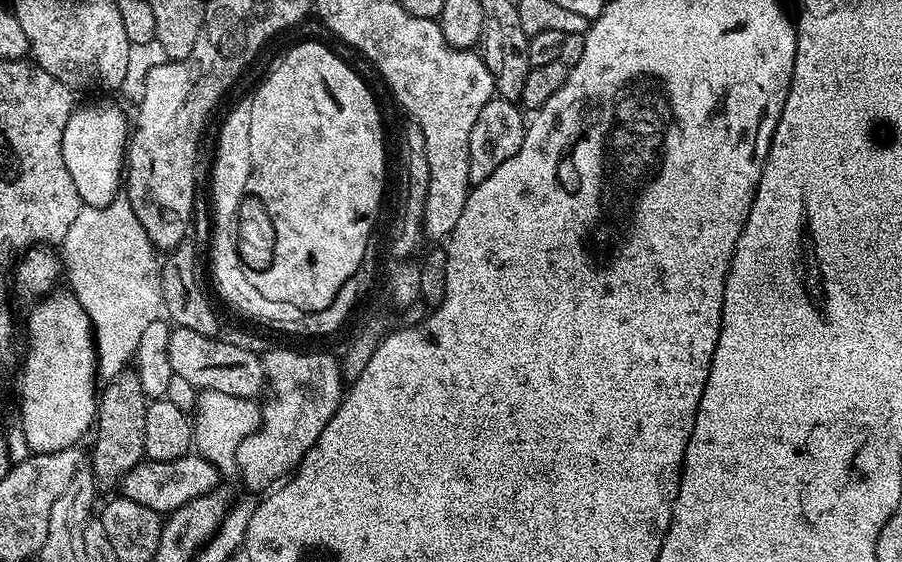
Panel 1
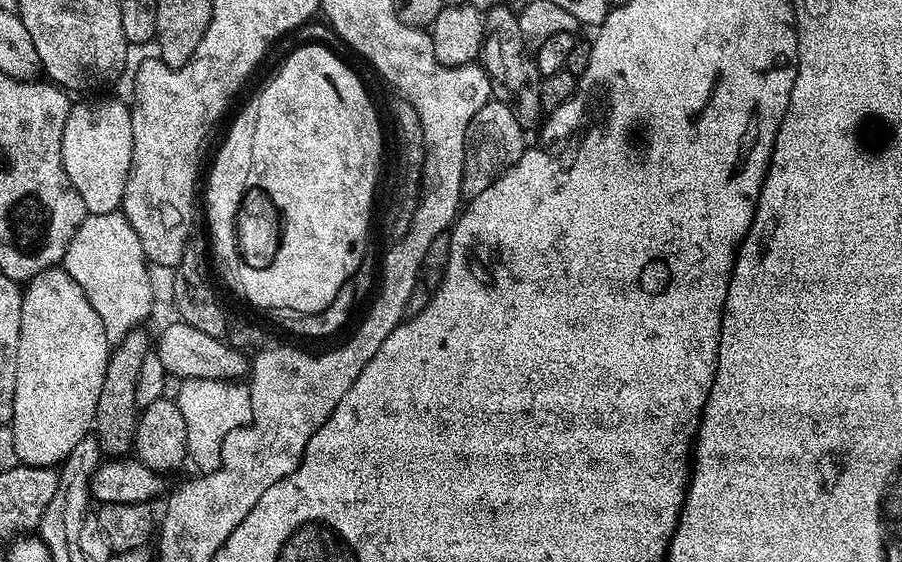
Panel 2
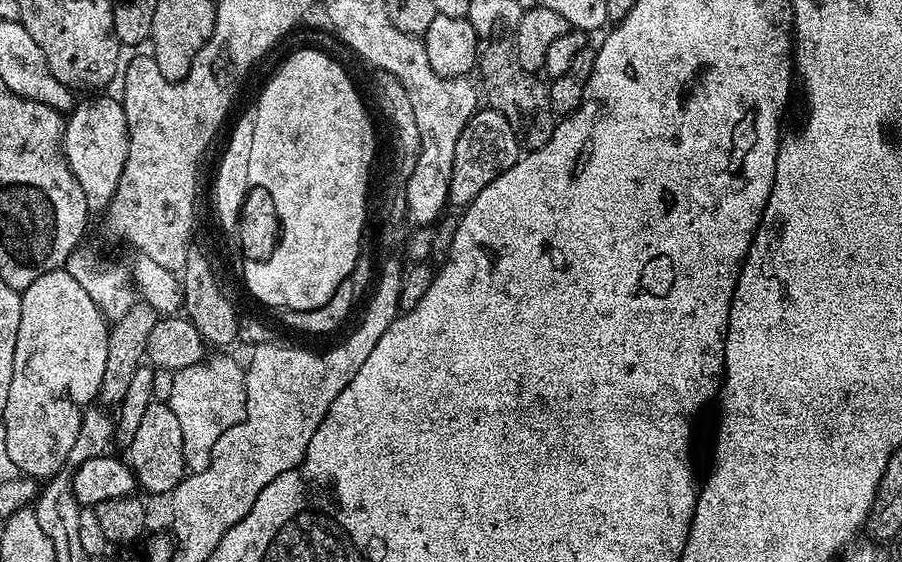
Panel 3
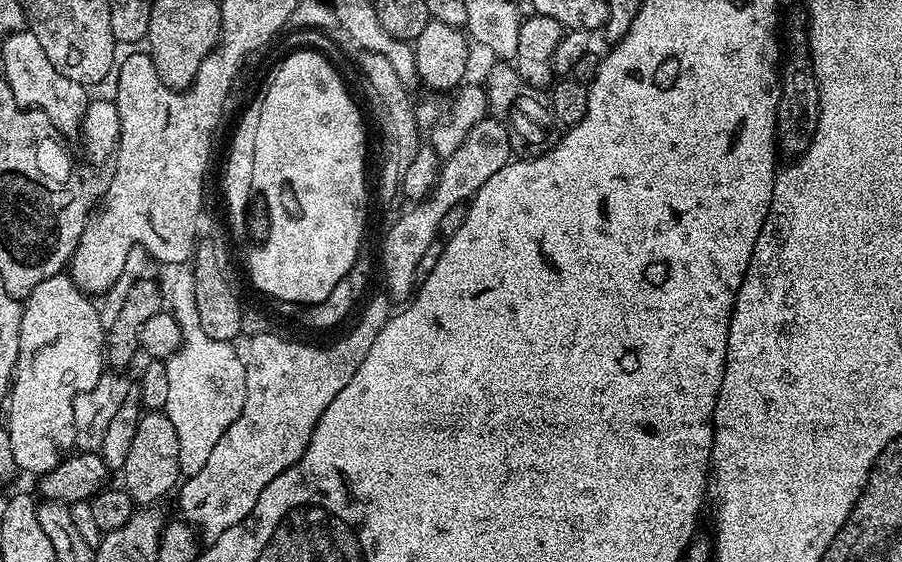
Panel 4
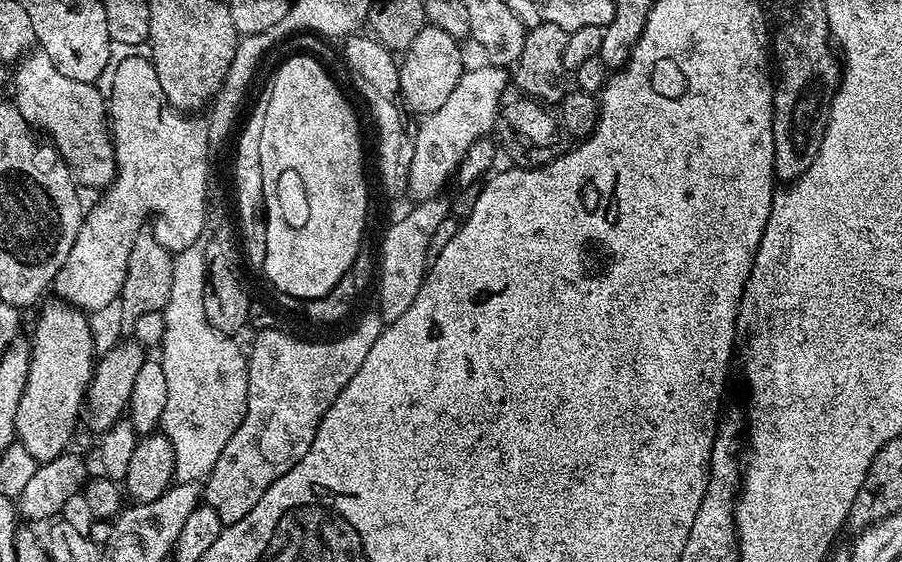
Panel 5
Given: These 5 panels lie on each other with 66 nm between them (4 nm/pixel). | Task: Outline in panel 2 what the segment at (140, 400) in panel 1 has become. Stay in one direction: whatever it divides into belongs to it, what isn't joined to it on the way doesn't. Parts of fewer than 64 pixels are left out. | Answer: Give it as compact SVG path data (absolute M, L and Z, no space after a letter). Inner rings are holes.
M143 327L135 328L126 338L111 349L102 392L94 411L94 435L100 441L100 450L108 458L124 458L133 451L135 442L138 409L138 377L142 370L142 361L150 355L150 336Z

